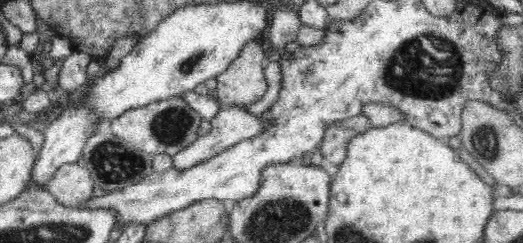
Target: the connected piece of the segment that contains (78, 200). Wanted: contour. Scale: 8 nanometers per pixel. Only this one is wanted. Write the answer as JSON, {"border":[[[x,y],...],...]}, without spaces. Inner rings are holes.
{"border":[[[78,162],[62,164],[47,190],[64,206],[80,208],[92,198],[94,186],[90,171]]]}

